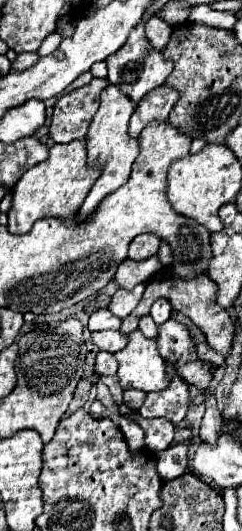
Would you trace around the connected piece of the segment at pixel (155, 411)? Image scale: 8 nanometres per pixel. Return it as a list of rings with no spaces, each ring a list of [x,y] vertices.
[[[167,363],[167,375],[169,375],[169,387],[165,387],[165,391],[147,393],[139,413],[147,419],[163,417],[163,419],[169,419],[173,425],[177,425],[185,419],[187,409],[191,405],[189,383],[177,377],[171,363]]]

